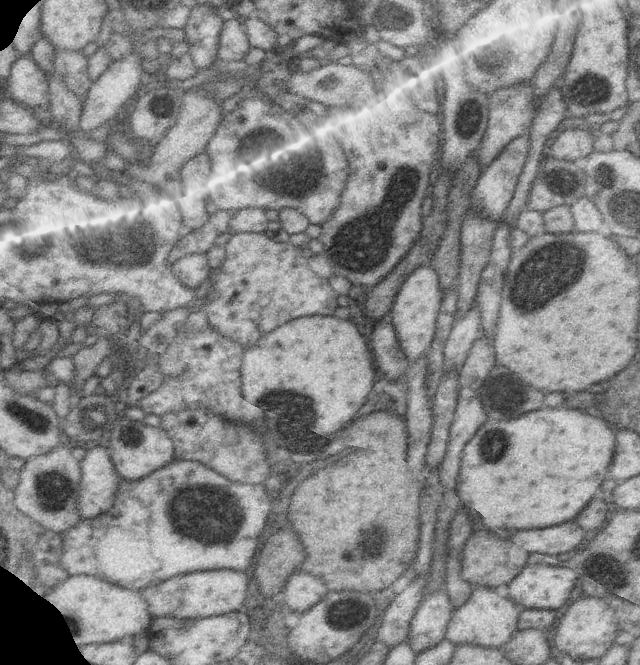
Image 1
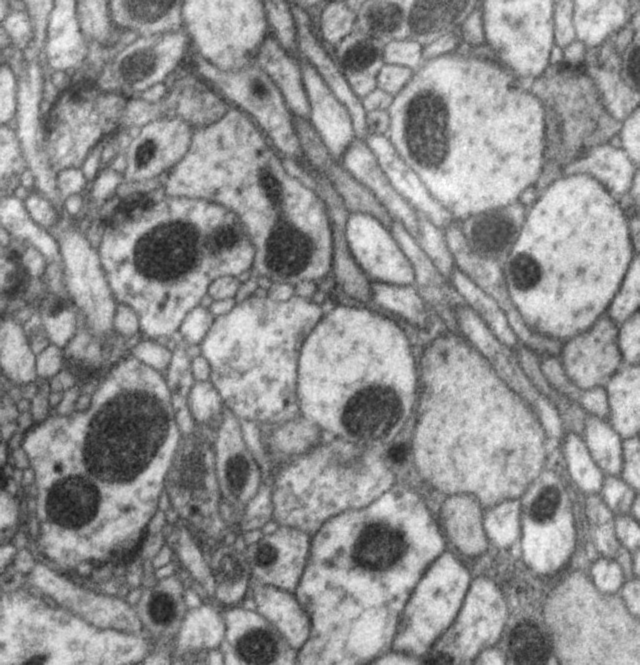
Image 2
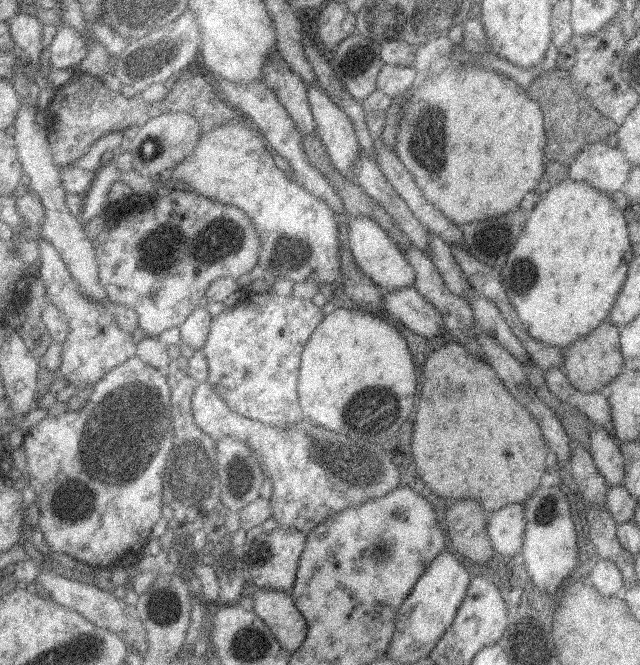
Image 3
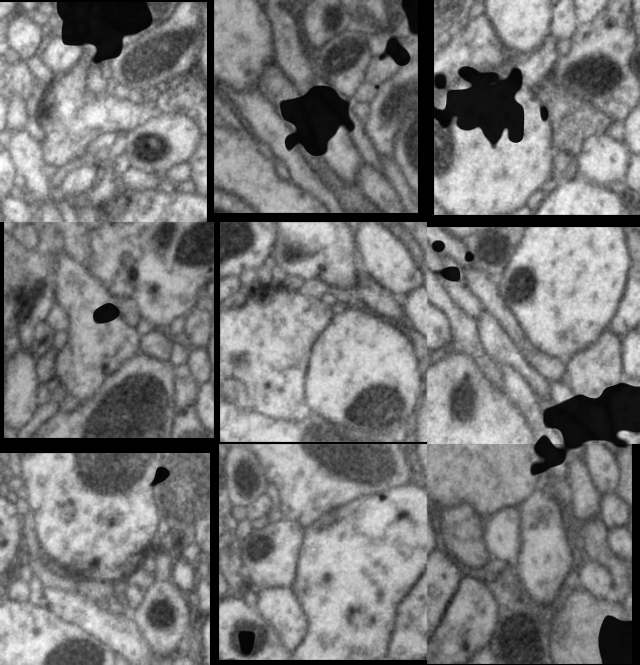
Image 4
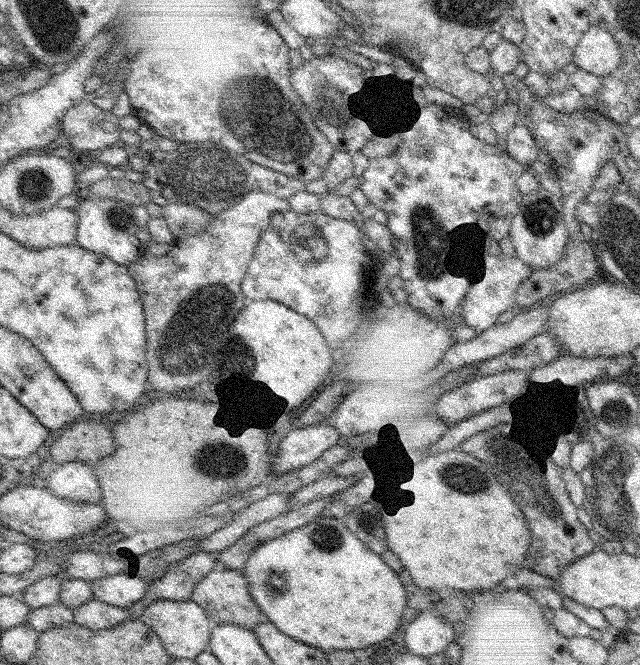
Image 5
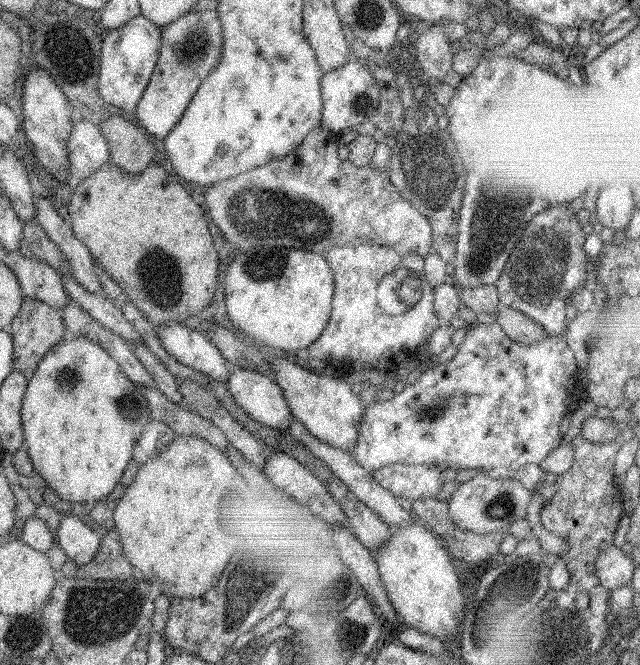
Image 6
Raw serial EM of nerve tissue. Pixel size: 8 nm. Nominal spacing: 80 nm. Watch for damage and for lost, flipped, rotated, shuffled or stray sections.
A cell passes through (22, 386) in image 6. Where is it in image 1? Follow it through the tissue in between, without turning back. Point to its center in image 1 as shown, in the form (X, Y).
(553, 541)

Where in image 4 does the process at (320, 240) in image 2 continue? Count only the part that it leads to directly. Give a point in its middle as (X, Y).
(314, 242)

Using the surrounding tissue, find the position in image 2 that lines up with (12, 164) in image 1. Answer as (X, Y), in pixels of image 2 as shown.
(10, 459)

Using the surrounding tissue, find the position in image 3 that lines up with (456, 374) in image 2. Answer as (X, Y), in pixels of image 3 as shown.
(456, 374)

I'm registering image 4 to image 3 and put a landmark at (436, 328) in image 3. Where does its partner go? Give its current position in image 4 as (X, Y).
(435, 332)

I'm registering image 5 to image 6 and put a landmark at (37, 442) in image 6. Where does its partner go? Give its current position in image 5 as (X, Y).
(325, 636)

